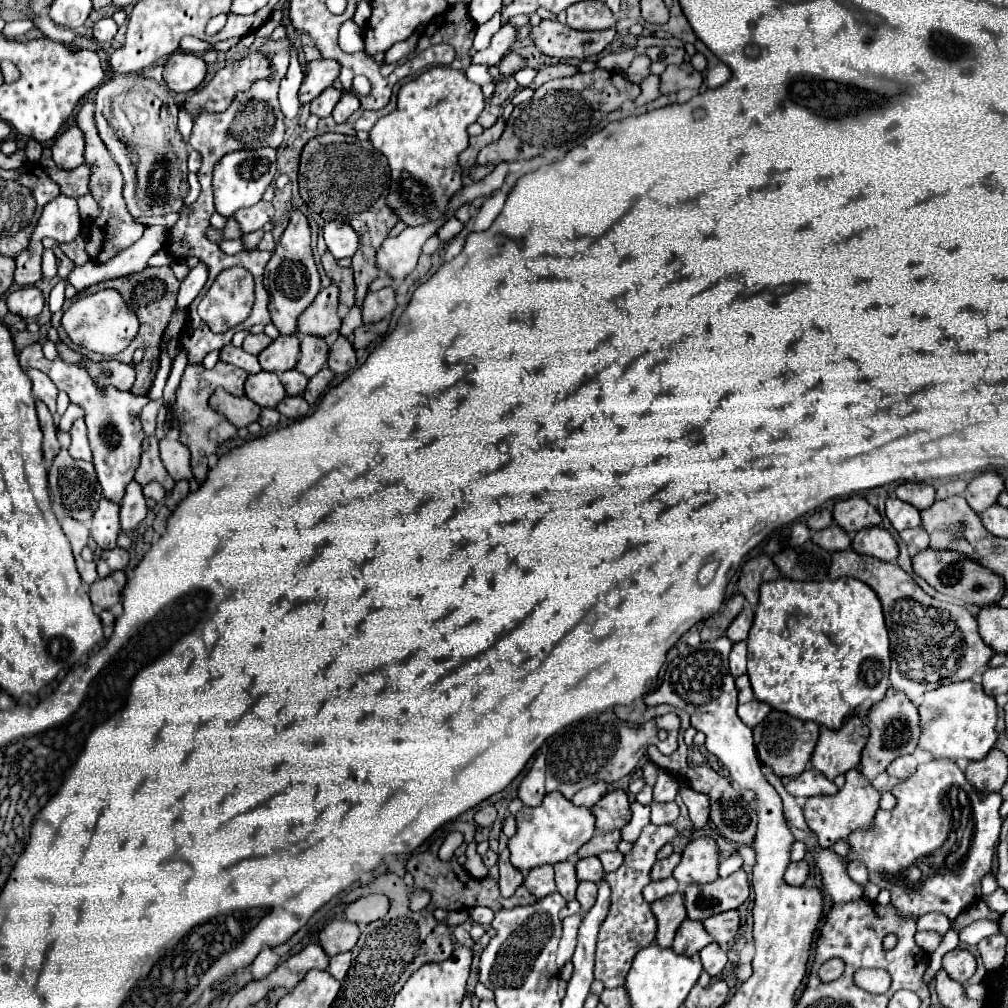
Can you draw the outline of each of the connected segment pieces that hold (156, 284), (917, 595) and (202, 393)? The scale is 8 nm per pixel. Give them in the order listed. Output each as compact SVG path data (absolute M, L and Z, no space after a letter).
M148 267L140 273L132 273L126 277L118 277L118 279L110 279L110 281L102 281L98 285L92 285L88 289L84 289L82 293L78 293L74 299L78 297L86 297L90 293L96 293L98 289L116 289L122 299L126 301L128 309L140 319L140 331L136 335L136 339L130 343L132 349L144 347L144 359L138 363L138 371L136 371L136 381L130 389L130 393L134 395L148 395L154 375L158 371L158 357L160 357L160 343L162 343L162 335L168 327L168 321L172 317L172 309L176 305L176 293L178 293L180 281L174 277L170 267Z
M848 549L832 555L830 577L854 577L876 591L890 635L890 683L896 691L904 691L914 703L918 703L930 689L966 681L976 671L984 671L984 667L988 667L994 649L982 641L976 617L966 607L944 603L926 595L898 565L884 563L870 555L858 555L856 551Z
M216 363L214 369L204 369L202 365L198 367L186 367L180 387L176 389L176 403L174 403L174 415L180 421L180 441L190 449L192 453L192 473L196 479L204 479L208 473L208 463L210 455L218 451L218 447L228 441L230 437L236 435L236 427L228 423L222 415L210 409L208 399L214 393L214 389L224 387L232 395L242 395L244 393L244 381L248 373L244 369L234 369L226 363Z

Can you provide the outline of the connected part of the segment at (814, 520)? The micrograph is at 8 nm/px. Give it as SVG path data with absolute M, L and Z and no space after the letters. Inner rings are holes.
M820 509L820 511L814 511L810 517L808 517L808 527L810 529L822 529L822 527L828 527L832 523L832 513L828 509Z

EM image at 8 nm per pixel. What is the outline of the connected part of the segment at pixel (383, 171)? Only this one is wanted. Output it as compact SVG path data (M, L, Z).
M324 133L320 137L310 139L300 155L300 169L298 169L298 185L300 195L304 203L318 215L322 215L326 221L346 221L350 227L360 235L360 247L352 257L352 269L354 269L354 281L356 281L356 305L363 304L364 297L368 293L370 281L378 277L378 269L374 267L374 255L380 243L388 237L388 231L396 225L396 219L392 211L386 207L386 195L388 195L388 181L390 181L390 169L388 161L382 153L376 153L372 149L370 141L358 141L352 135L340 135L340 133Z

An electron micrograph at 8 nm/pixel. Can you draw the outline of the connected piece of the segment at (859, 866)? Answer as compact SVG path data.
M852 861L848 863L848 874L856 883L864 886L868 882L868 872L866 867L859 861Z

